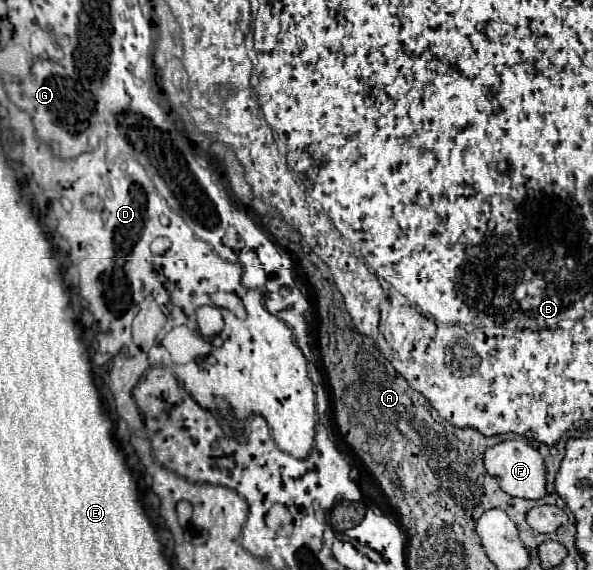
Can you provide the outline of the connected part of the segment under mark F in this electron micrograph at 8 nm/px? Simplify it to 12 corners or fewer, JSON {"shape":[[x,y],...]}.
{"shape":[[524,440],[484,452],[484,466],[516,498],[546,496],[546,464]]}

